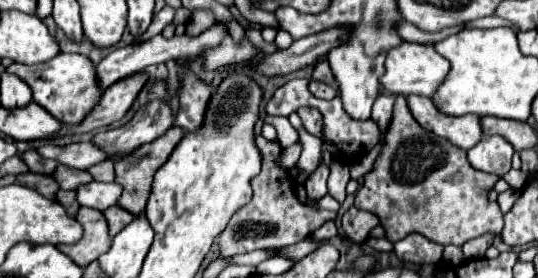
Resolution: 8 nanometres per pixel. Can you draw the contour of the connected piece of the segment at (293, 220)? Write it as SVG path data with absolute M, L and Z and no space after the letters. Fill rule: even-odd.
M257 136L255 144L261 152L263 166L261 166L261 172L251 180L251 188L253 188L251 202L233 214L225 232L221 232L221 236L217 238L219 248L221 248L221 256L225 256L225 258L235 256L235 254L253 252L257 248L283 248L283 246L297 244L303 238L307 238L313 230L321 228L325 222L337 218L339 202L329 194L323 196L321 200L312 201L312 204L311 201L306 200L306 205L312 205L312 207L319 209L319 212L311 212L309 206L297 204L297 198L293 196L293 188L297 186L295 180L291 180L287 170L281 170L275 164L277 152L281 152L279 142L269 142L263 136ZM331 210L335 210L335 212L331 212Z

